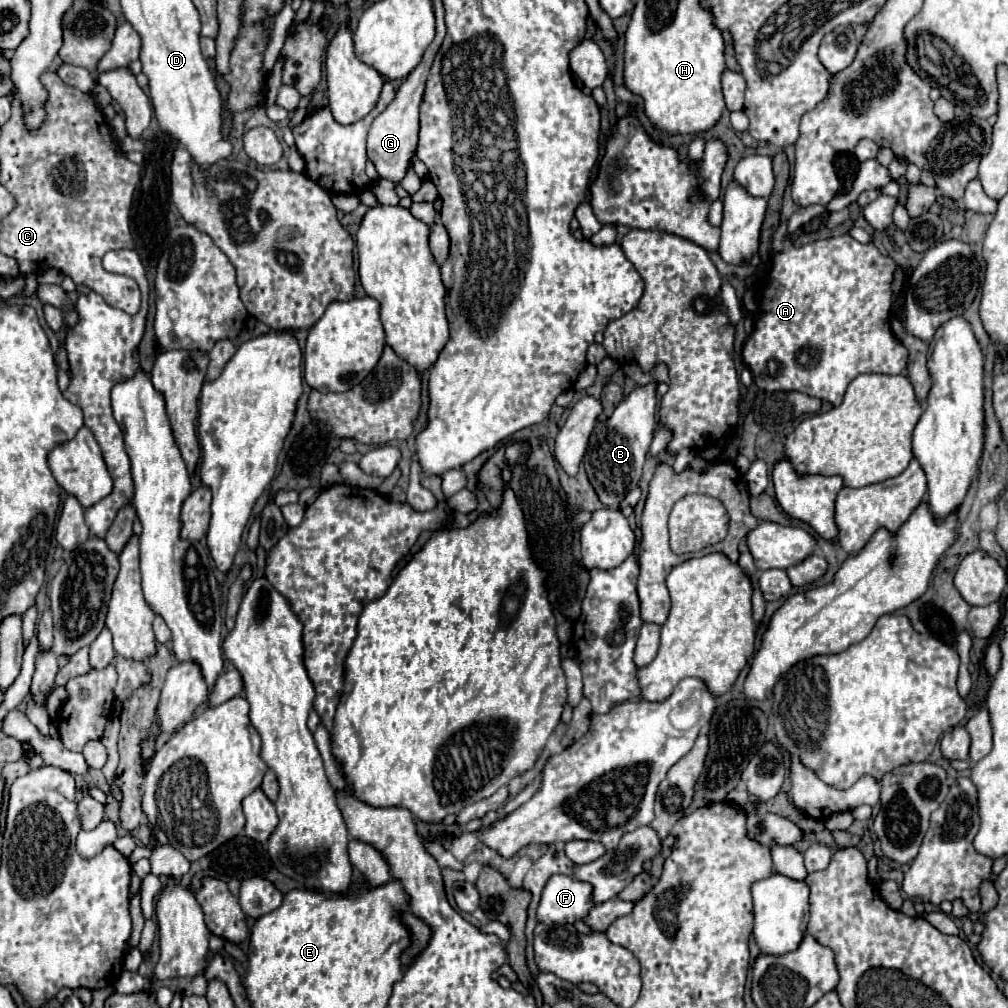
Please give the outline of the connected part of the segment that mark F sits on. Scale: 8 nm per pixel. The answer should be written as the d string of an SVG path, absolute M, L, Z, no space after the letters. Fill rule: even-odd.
M553 874L541 894L537 920L573 924L583 920L593 908L593 886L575 876Z

